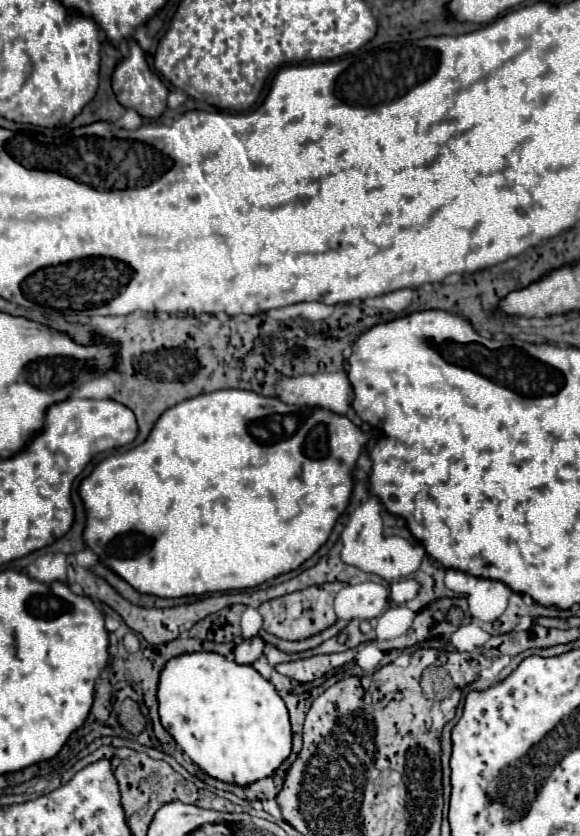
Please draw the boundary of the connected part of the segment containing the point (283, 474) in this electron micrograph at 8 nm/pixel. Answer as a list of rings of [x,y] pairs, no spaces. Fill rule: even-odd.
[[[218,390],[210,394],[200,394],[188,398],[172,408],[168,408],[150,430],[144,444],[124,452],[104,458],[92,472],[80,482],[78,494],[86,510],[86,528],[84,544],[92,550],[100,564],[108,566],[116,576],[126,580],[136,592],[152,594],[160,598],[182,598],[182,596],[200,596],[208,592],[226,592],[258,586],[270,578],[296,570],[304,560],[308,560],[330,536],[338,516],[346,510],[348,498],[352,492],[352,468],[360,454],[360,448],[368,442],[368,434],[356,428],[346,416],[334,416],[322,408],[296,408],[282,404],[278,398],[264,398],[248,390]],[[324,422],[330,426],[330,456],[326,460],[310,460],[302,454],[304,436],[318,424]]]

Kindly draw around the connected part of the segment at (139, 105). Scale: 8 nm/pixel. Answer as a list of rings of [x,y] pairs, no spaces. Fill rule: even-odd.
[[[134,40],[130,42],[130,54],[128,54],[128,58],[124,58],[122,62],[118,62],[116,68],[114,68],[114,74],[112,74],[112,90],[114,90],[114,94],[116,94],[116,98],[118,98],[118,102],[122,106],[134,108],[144,118],[158,118],[166,110],[168,88],[152,72],[146,61],[145,53]]]

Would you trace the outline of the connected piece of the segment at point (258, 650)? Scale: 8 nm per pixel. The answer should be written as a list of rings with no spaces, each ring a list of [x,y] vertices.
[[[254,636],[250,640],[242,640],[234,648],[234,660],[238,664],[252,664],[254,660],[258,660],[262,656],[262,650],[264,650],[264,640],[260,636]]]

